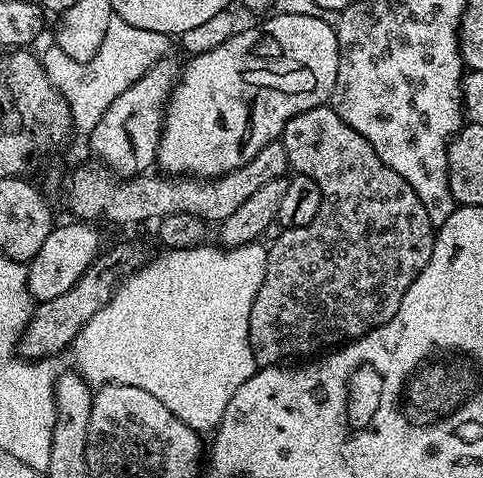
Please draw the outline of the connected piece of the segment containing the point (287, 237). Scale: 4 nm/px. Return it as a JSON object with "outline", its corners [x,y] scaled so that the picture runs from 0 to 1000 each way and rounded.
{"outline":[[[656,230],[627,234],[600,247],[600,255],[592,255],[588,266],[584,299],[596,324],[602,358],[650,372],[650,381],[658,381],[658,397],[667,397],[667,431],[658,439],[658,456],[650,456],[642,473],[586,479],[578,487],[582,494],[555,519],[551,582],[542,582],[542,598],[526,623],[526,640],[518,640],[518,690],[513,692],[522,738],[538,770],[559,770],[586,764],[590,757],[613,757],[623,749],[652,747],[673,732],[710,724],[745,703],[756,703],[766,690],[807,674],[807,665],[824,657],[824,640],[832,640],[839,607],[853,596],[857,582],[865,582],[865,573],[874,573],[882,548],[890,548],[890,531],[899,523],[903,504],[903,477],[890,464],[890,448],[882,448],[882,431],[874,431],[874,414],[857,406],[849,381],[841,381],[832,364],[816,364],[816,356],[807,356],[807,347],[799,347],[799,339],[791,339],[783,322],[774,322],[774,305],[766,305],[766,297],[758,297],[758,289],[749,289],[749,280],[733,272],[733,264],[716,264],[716,255],[708,255],[708,247],[700,247],[696,234]]]}

